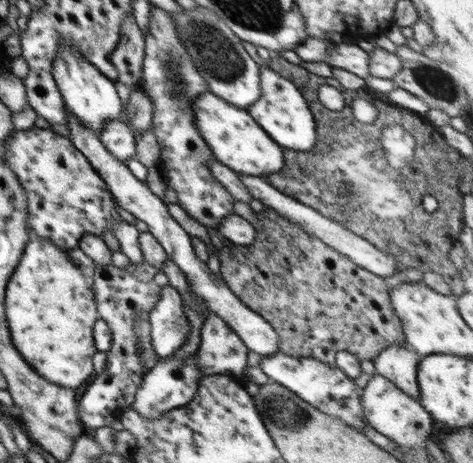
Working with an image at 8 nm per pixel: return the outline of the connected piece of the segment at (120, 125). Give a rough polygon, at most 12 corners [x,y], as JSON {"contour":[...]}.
{"contour":[[122,121],[102,128],[99,140],[125,164],[136,156],[137,138]]}

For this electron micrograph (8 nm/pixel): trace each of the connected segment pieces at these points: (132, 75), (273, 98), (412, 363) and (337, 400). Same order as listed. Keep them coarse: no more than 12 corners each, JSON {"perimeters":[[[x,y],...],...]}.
{"perimeters":[[[134,15],[122,19],[111,56],[117,80],[137,88],[145,37]],[[259,68],[247,111],[284,149],[310,150],[316,122],[296,85]],[[408,344],[372,360],[376,372],[419,400],[418,363]],[[278,352],[260,368],[358,431],[363,390],[338,367]]]}

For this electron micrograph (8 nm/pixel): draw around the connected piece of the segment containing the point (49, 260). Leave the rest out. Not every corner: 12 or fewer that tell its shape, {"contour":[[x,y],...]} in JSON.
{"contour":[[31,233],[4,304],[50,383],[94,372],[93,278]]}

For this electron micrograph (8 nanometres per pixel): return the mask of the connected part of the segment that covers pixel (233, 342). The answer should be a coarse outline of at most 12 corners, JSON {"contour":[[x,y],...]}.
{"contour":[[209,311],[201,328],[200,375],[240,380],[249,348]]}

